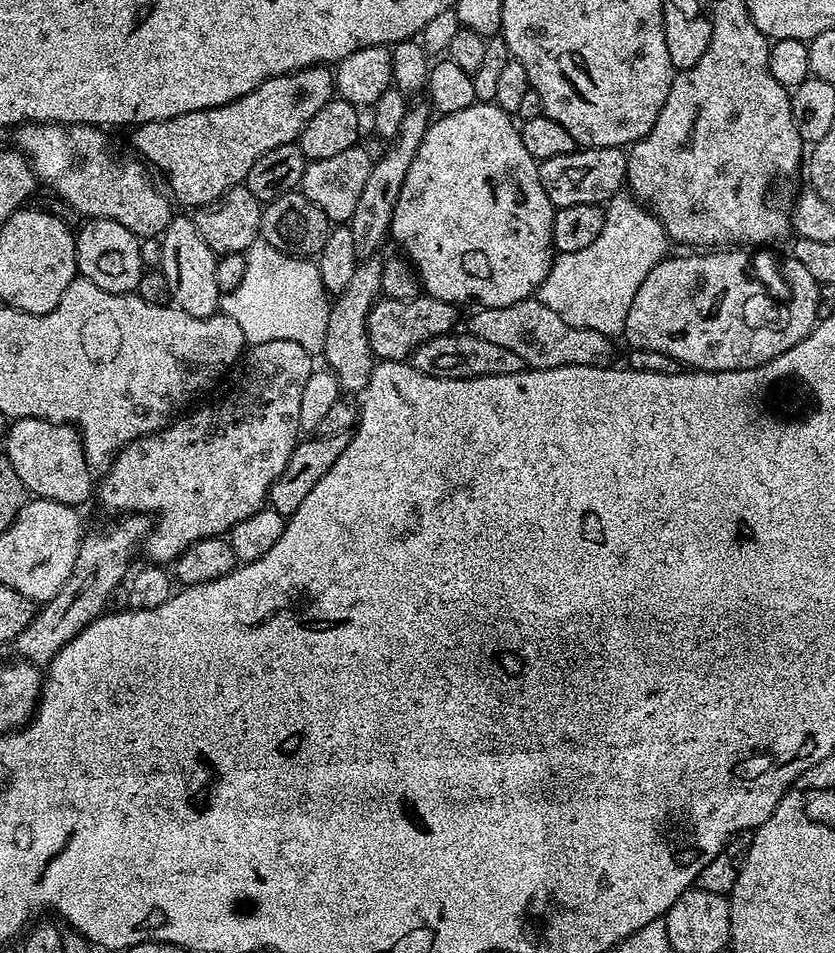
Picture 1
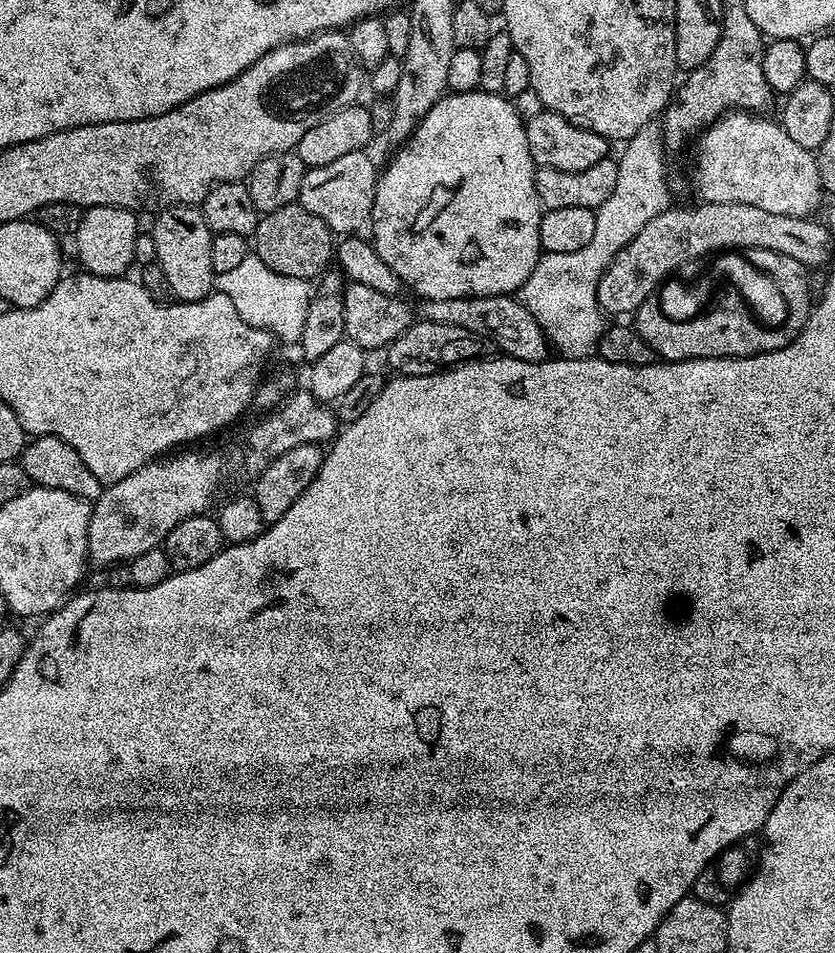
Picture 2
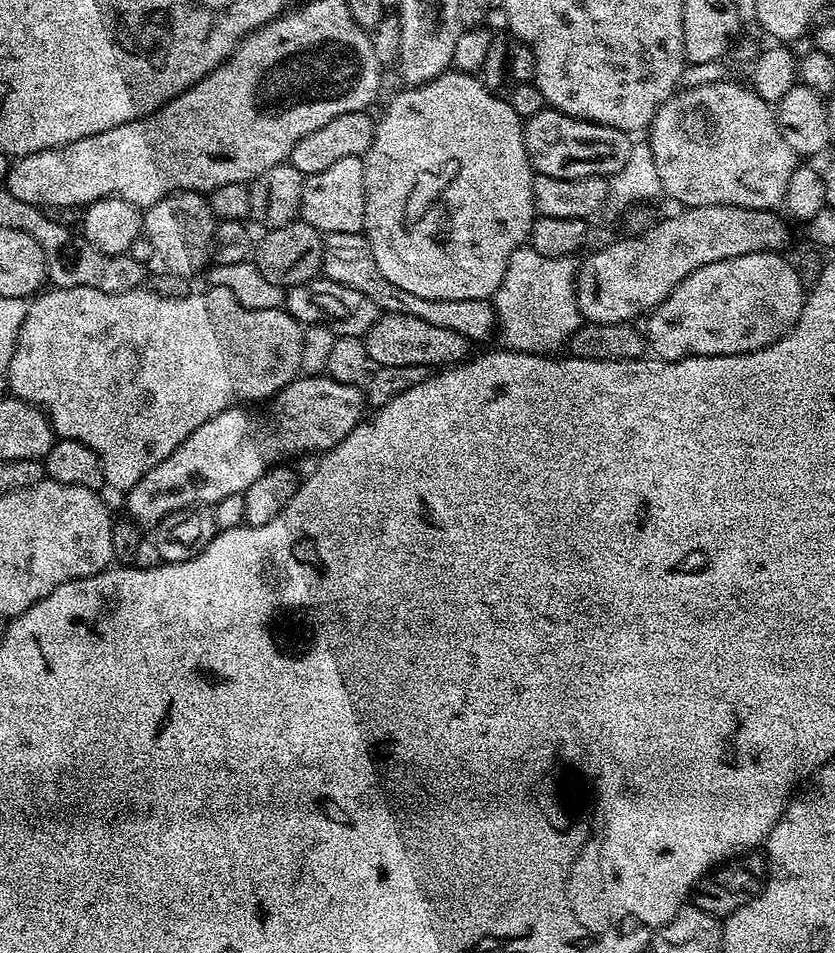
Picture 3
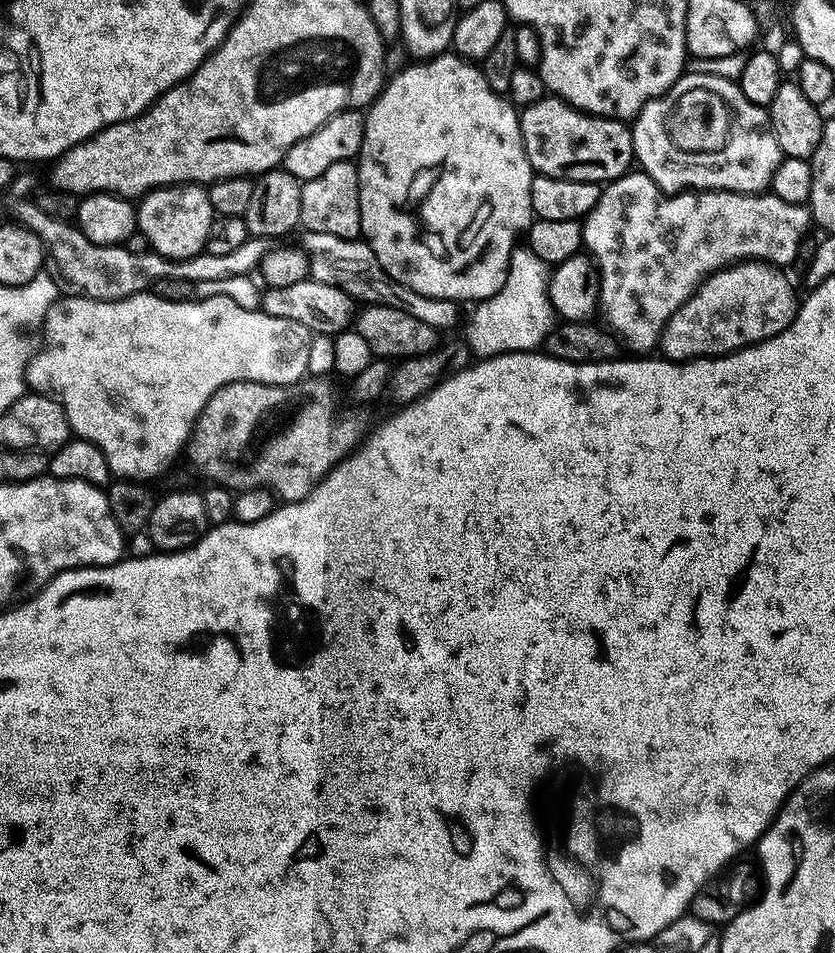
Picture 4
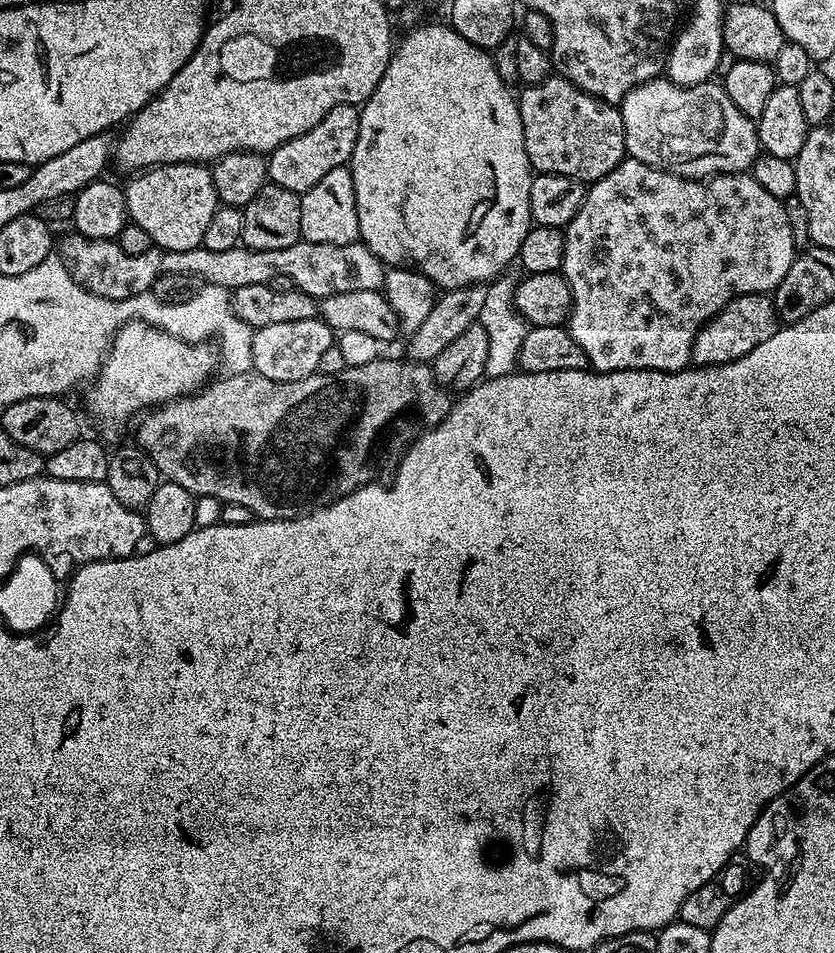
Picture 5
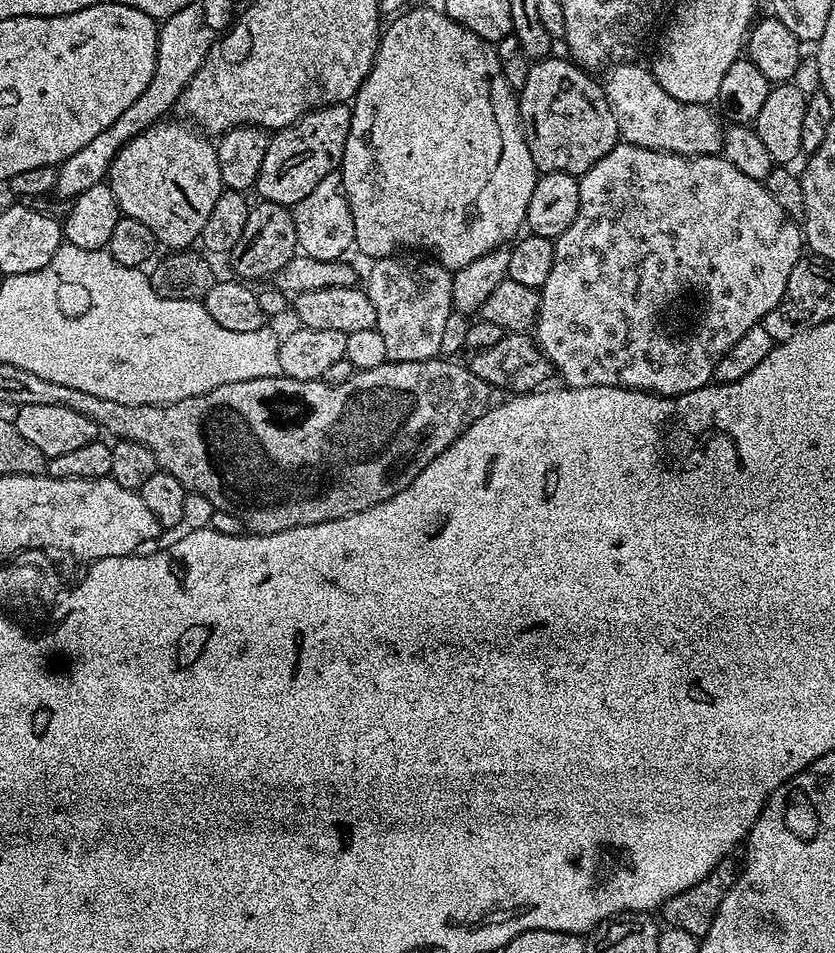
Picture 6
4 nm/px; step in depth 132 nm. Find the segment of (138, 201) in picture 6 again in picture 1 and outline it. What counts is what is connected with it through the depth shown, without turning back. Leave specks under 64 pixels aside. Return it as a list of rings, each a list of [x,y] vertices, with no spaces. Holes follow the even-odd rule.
[[[173,215],[159,241],[161,262],[158,268],[166,274],[166,282],[170,282],[171,303],[194,318],[210,317],[219,313],[222,294],[214,278],[218,256],[210,250],[210,246],[206,246],[195,219],[191,215]]]

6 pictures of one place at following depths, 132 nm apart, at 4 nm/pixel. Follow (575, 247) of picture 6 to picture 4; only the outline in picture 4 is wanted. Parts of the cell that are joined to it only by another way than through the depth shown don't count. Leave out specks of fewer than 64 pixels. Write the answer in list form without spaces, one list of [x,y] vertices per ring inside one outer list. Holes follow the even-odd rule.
[[[629,170],[603,185],[594,210],[582,221],[583,247],[599,281],[598,316],[605,320],[607,331],[632,351],[629,353],[651,353],[648,351],[659,345],[666,322],[700,289],[703,280],[741,262],[791,265],[799,243],[809,235],[808,224],[810,228],[812,223],[811,211],[805,205],[784,202],[773,194],[685,190],[662,195],[643,170]]]

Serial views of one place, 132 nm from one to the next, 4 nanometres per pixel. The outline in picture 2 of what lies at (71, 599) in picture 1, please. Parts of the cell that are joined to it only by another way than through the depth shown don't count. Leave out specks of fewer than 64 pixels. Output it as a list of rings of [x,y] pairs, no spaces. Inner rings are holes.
[[[180,450],[151,460],[146,466],[134,470],[134,474],[122,478],[122,482],[114,482],[101,491],[100,497],[92,504],[88,531],[88,559],[93,565],[120,566],[131,562],[148,550],[161,547],[166,534],[170,534],[170,530],[174,530],[178,522],[203,516],[211,509],[208,507],[211,506],[212,499],[219,494],[220,487],[228,476],[228,460],[220,452],[192,451],[196,450]]]

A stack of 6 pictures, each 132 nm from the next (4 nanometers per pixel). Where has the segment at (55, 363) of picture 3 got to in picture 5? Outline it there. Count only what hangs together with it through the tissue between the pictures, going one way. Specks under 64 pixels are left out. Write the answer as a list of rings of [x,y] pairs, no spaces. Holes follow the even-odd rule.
[[[319,318],[302,322],[278,322],[278,326],[266,326],[253,331],[252,368],[278,382],[301,380],[317,371],[322,354],[332,345],[332,327]],[[145,320],[128,321],[116,331],[110,358],[105,359],[98,375],[87,385],[84,404],[89,414],[104,428],[120,428],[131,416],[139,417],[145,410],[197,391],[218,364],[217,353],[208,347],[204,342],[179,340]]]

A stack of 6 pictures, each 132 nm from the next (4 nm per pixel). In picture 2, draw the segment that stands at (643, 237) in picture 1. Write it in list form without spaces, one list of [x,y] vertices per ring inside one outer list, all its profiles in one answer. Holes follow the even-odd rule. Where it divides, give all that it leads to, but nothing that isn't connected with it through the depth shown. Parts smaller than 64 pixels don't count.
[[[655,119],[646,122],[646,126],[629,138],[623,148],[624,153],[616,160],[618,182],[610,198],[594,209],[594,235],[590,237],[588,245],[571,254],[544,252],[518,293],[520,303],[534,315],[549,343],[565,359],[591,359],[597,353],[601,334],[606,327],[605,315],[596,301],[602,274],[613,258],[641,232],[642,226],[658,218],[658,214],[673,203],[668,193],[668,180],[664,177],[666,145],[661,121]]]

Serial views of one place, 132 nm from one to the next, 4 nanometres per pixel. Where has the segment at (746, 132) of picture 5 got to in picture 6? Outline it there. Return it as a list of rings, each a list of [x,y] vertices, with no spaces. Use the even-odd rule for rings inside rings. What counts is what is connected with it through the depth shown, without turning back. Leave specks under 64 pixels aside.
[[[636,62],[615,65],[611,71],[604,93],[616,115],[620,135],[627,143],[679,156],[715,156],[723,149],[726,128],[720,125],[721,117],[716,117],[708,104],[682,102],[666,94],[651,71],[639,68]]]

